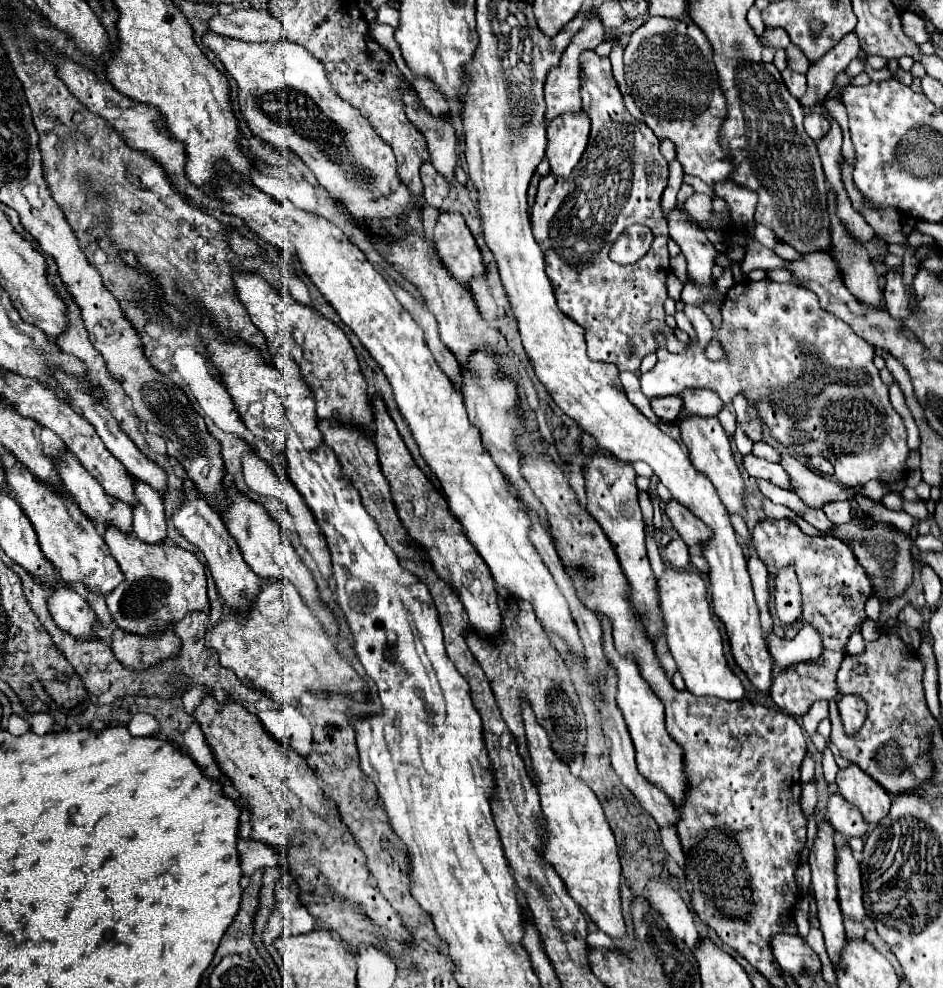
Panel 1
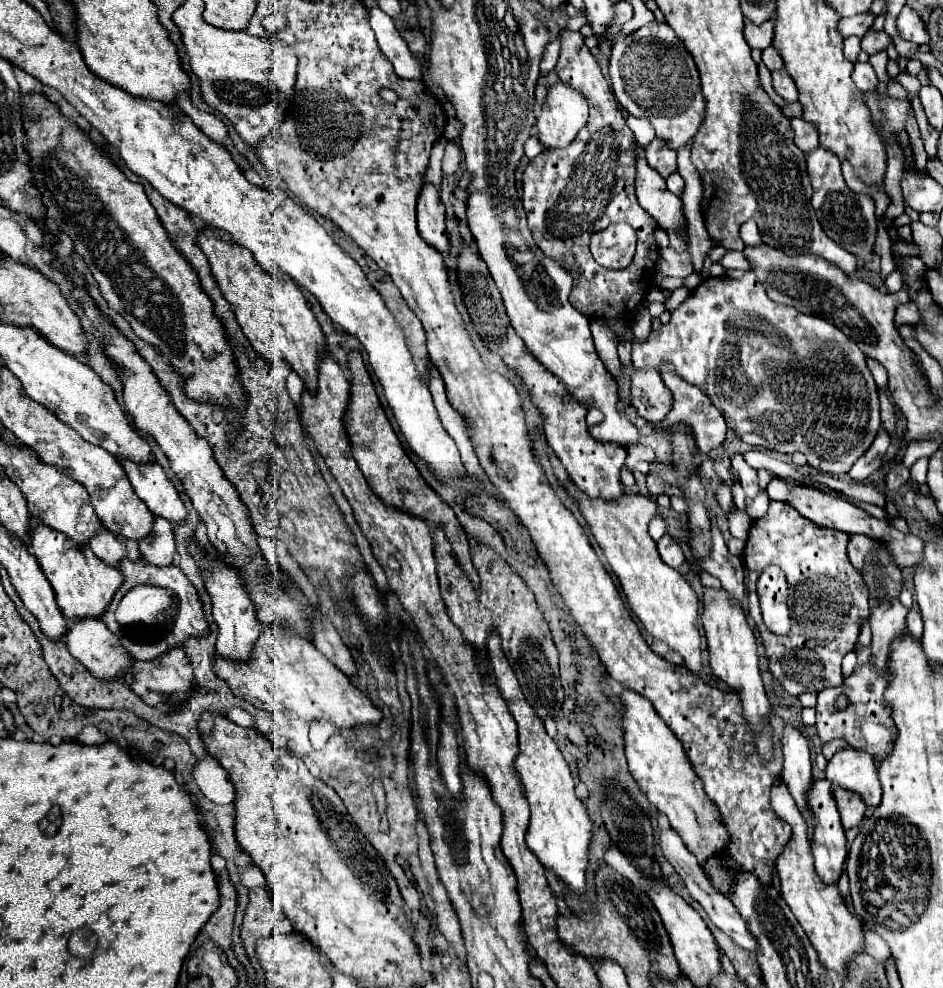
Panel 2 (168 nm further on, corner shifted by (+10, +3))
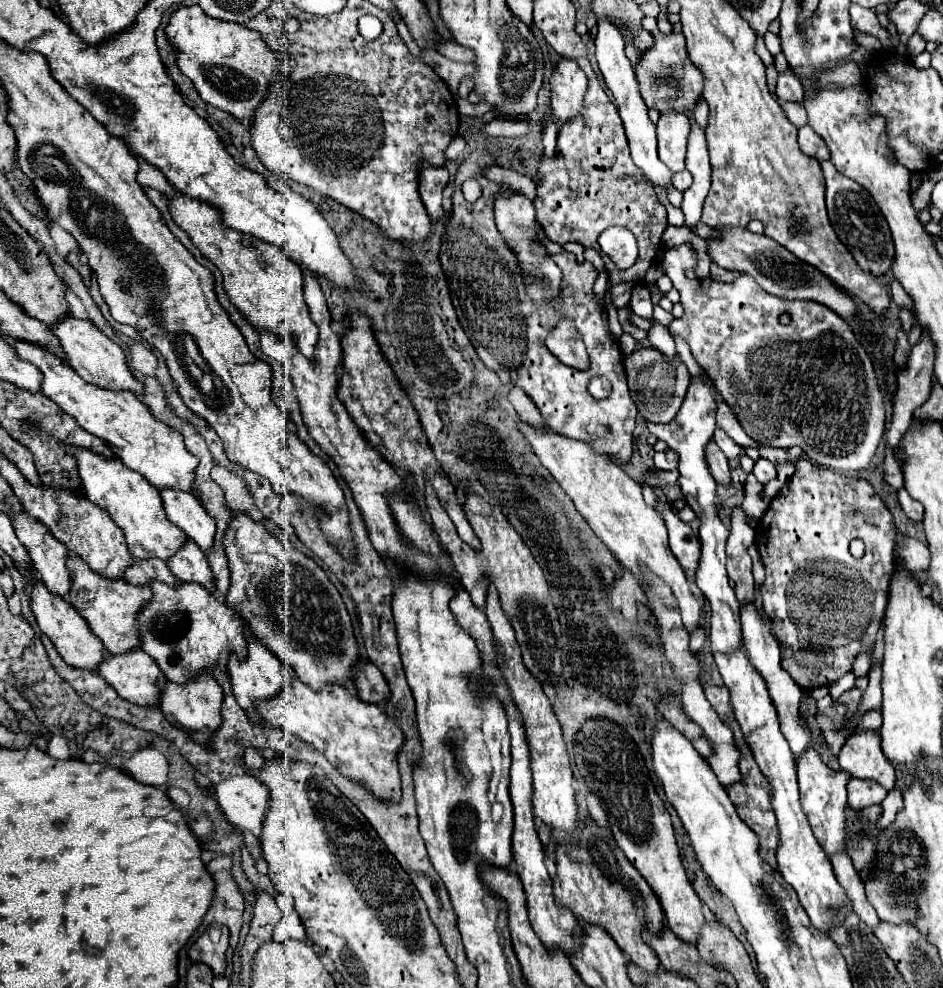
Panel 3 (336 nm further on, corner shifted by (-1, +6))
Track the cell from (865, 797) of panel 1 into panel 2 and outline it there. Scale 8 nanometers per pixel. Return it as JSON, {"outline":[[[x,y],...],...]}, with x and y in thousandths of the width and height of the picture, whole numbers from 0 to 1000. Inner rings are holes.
{"outline":[[[901,755],[889,759],[876,775],[876,787],[887,796],[910,802],[916,808],[918,816],[927,818],[933,814],[935,800],[931,779],[927,767],[920,761]]]}

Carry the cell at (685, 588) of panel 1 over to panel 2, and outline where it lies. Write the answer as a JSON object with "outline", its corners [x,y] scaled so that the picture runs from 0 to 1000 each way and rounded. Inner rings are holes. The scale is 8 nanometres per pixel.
{"outline":[[[609,488],[594,492],[607,502],[613,516],[617,518],[628,543],[638,555],[647,575],[655,583],[670,619],[679,626],[685,640],[704,648],[710,658],[723,662],[725,674],[740,682],[744,674],[740,605],[727,585],[702,569],[696,557],[696,549],[687,540],[687,530],[698,520],[698,510],[679,500],[662,500],[662,504],[655,504],[653,508],[641,508],[641,504],[624,504]]]}

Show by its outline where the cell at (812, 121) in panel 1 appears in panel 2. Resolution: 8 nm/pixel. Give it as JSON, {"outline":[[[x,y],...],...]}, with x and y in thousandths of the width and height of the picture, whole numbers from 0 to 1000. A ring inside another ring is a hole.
{"outline":[[[840,119],[838,126],[840,126],[840,132],[842,132],[842,146],[855,156],[861,154],[867,148],[867,132],[865,132],[865,128],[855,123],[853,119]]]}

